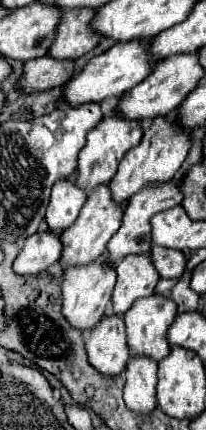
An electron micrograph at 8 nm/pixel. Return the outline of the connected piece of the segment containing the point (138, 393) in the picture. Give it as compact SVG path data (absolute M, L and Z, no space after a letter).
M132 355L126 365L124 401L136 413L148 413L156 407L156 369L158 363L146 355Z

